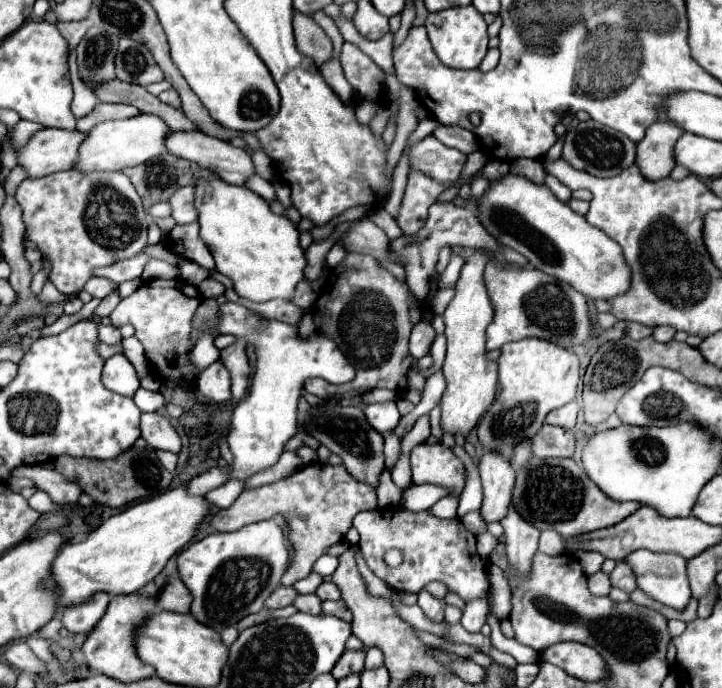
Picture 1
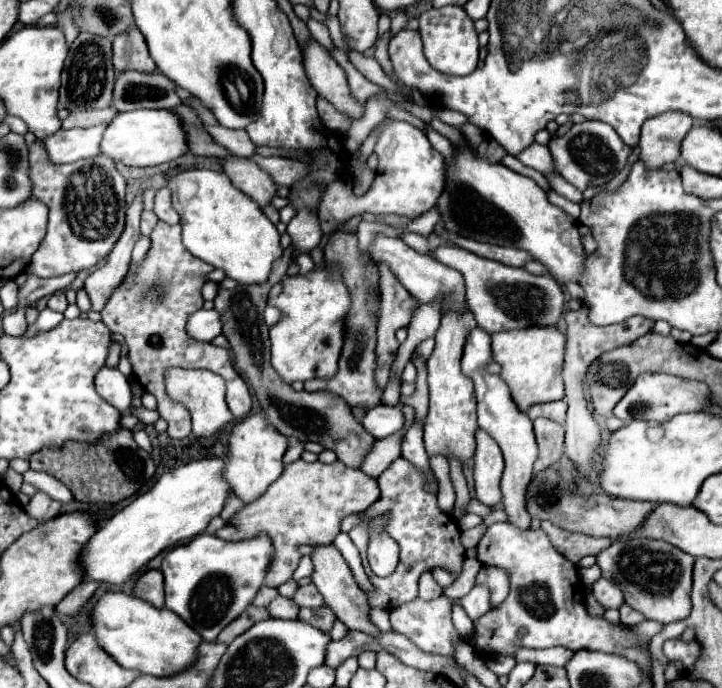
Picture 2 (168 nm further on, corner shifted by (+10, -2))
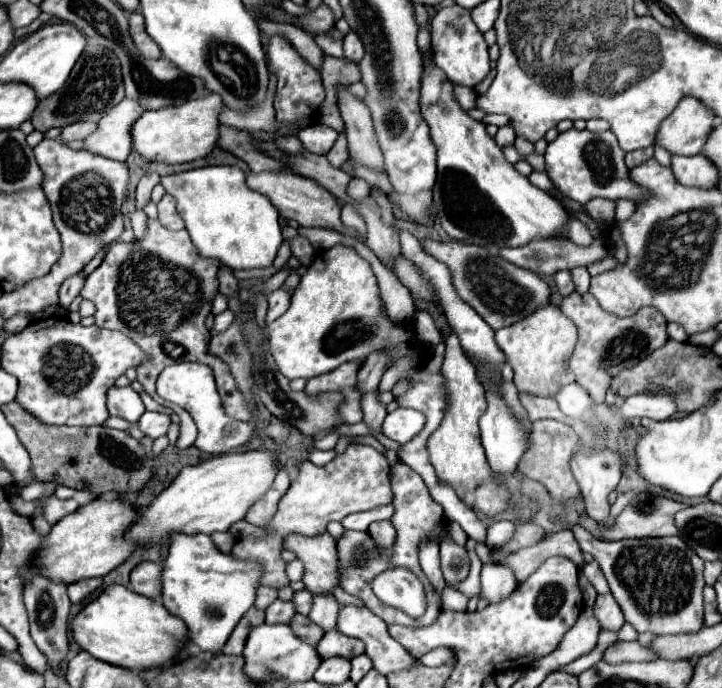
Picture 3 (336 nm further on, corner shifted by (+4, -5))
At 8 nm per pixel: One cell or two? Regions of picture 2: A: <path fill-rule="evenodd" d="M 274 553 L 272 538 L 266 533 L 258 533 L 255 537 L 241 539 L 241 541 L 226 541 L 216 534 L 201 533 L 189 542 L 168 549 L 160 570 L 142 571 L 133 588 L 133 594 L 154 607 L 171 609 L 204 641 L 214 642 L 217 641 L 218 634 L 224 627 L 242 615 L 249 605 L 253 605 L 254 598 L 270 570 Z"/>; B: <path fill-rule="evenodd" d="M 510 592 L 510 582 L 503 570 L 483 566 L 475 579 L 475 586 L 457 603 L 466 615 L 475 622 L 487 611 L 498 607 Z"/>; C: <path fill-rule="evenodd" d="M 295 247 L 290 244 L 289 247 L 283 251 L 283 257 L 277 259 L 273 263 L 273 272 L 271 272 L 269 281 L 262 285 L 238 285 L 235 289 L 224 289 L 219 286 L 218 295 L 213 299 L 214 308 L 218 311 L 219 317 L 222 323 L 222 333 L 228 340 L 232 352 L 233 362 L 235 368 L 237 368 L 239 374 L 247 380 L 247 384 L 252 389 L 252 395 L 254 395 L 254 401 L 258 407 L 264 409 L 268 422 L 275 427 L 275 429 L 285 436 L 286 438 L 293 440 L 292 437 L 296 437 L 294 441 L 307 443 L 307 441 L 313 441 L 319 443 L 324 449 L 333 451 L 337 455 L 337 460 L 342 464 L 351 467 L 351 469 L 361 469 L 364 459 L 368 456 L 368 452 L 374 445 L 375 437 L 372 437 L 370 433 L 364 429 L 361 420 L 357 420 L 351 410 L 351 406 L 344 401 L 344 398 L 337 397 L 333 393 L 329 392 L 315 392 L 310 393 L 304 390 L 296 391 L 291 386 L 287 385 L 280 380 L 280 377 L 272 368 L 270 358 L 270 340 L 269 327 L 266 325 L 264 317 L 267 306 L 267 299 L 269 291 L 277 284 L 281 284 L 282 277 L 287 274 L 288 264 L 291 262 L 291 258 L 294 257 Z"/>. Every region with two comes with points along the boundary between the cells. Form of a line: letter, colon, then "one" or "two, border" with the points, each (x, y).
A: two, border (160, 569), (163, 579), (165, 607)
B: two, border (475, 586), (482, 585), (487, 588), (489, 606), (491, 608)
C: one

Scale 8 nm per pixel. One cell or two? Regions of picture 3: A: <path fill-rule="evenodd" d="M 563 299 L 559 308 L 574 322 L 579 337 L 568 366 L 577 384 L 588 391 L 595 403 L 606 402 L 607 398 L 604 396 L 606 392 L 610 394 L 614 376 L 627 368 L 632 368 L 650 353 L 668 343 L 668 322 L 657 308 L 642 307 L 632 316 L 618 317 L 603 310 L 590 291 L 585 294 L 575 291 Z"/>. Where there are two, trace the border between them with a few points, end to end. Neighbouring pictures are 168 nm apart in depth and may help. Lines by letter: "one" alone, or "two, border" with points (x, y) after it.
A: one

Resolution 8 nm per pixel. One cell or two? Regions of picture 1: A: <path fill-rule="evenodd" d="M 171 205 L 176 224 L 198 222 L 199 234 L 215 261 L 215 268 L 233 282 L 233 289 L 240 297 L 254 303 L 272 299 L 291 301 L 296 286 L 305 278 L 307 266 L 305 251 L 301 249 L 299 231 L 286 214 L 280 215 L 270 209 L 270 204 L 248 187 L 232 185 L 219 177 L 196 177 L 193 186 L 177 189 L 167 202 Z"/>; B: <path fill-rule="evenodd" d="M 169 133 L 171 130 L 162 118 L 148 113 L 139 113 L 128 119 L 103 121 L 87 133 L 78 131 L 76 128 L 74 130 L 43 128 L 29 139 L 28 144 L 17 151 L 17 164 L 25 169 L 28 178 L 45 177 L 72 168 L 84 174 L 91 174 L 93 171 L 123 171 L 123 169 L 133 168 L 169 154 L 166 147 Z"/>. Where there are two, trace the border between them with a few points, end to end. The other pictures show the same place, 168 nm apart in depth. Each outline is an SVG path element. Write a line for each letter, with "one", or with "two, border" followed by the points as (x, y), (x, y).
A: two, border (194, 185), (193, 206), (197, 215), (197, 221)
B: two, border (87, 133), (79, 146), (75, 167)

